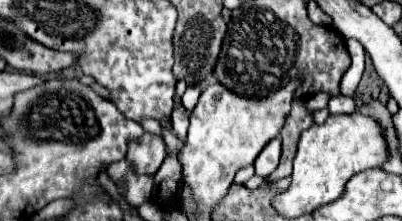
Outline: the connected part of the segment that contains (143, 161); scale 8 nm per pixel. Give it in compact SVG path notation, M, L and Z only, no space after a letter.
M146 132L140 142L130 142L126 158L136 174L154 176L166 158L166 144L162 138Z

